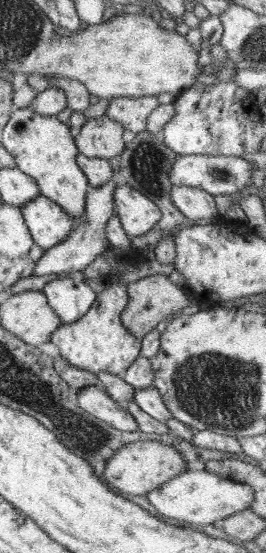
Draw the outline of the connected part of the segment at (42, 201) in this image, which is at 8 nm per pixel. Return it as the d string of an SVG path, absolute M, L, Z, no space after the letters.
M43 195L25 203L21 211L32 238L44 250L65 241L76 227L86 221L85 211L83 215L72 218L58 203Z

